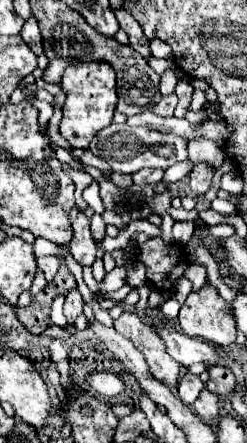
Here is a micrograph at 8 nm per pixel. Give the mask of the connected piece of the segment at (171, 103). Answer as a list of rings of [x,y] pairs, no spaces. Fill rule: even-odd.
[[[171,94],[171,96],[163,96],[161,102],[153,108],[153,112],[159,114],[159,116],[173,116],[175,106],[177,106],[177,96],[175,96],[175,94]]]

